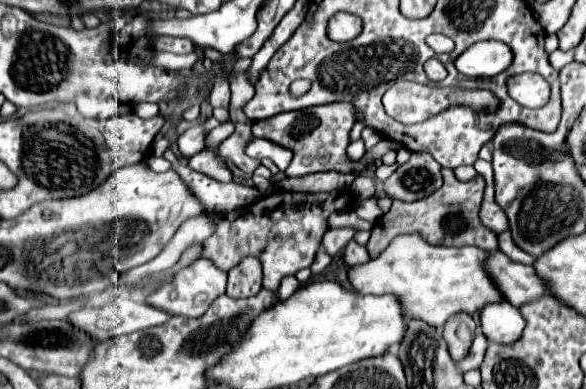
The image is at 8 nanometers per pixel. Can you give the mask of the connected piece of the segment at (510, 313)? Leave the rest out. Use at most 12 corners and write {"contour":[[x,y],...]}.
{"contour":[[491,303],[481,311],[489,341],[513,343],[525,329],[519,307]]}

